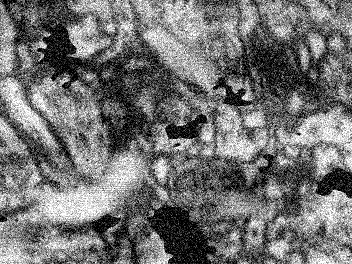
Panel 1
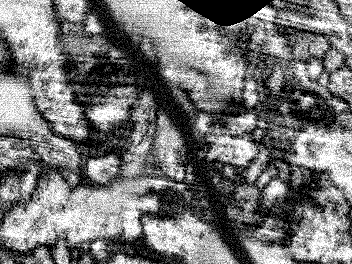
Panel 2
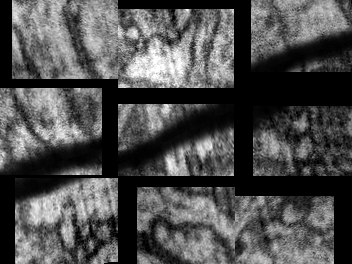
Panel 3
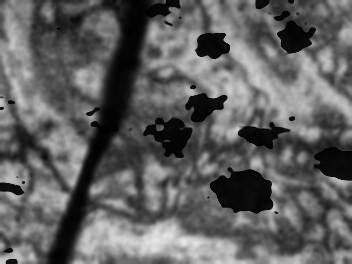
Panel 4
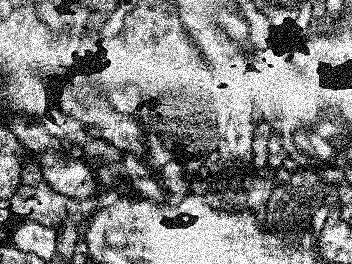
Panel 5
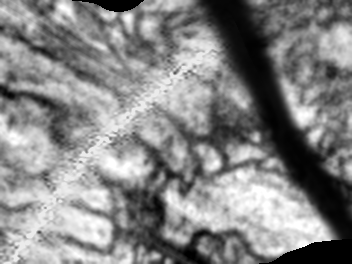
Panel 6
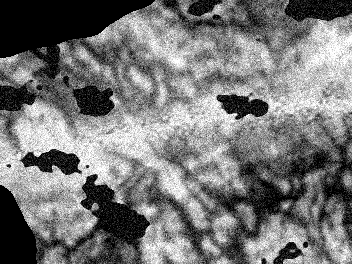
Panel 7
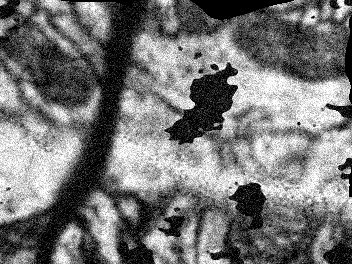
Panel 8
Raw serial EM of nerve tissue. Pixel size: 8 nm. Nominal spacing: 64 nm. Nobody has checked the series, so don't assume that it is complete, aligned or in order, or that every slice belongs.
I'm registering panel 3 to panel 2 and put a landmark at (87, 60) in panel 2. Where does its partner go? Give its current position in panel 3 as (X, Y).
(91, 94)

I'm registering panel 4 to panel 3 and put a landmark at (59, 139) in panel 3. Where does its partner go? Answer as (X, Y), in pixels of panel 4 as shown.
(51, 136)

